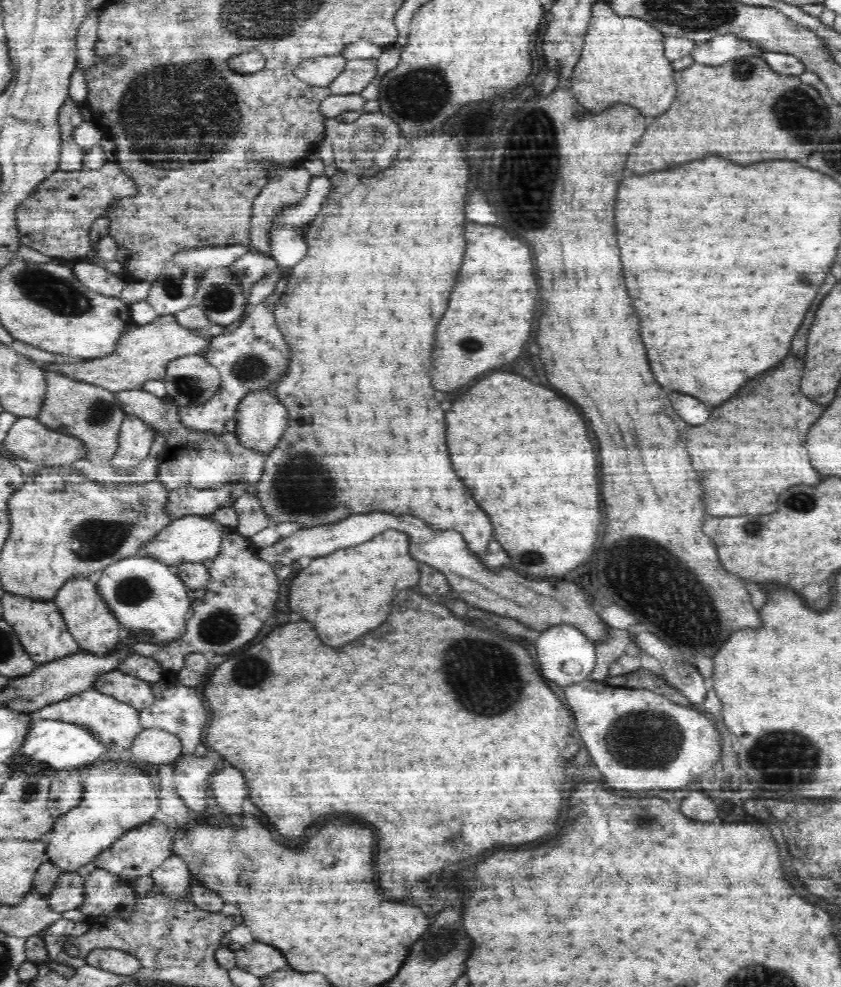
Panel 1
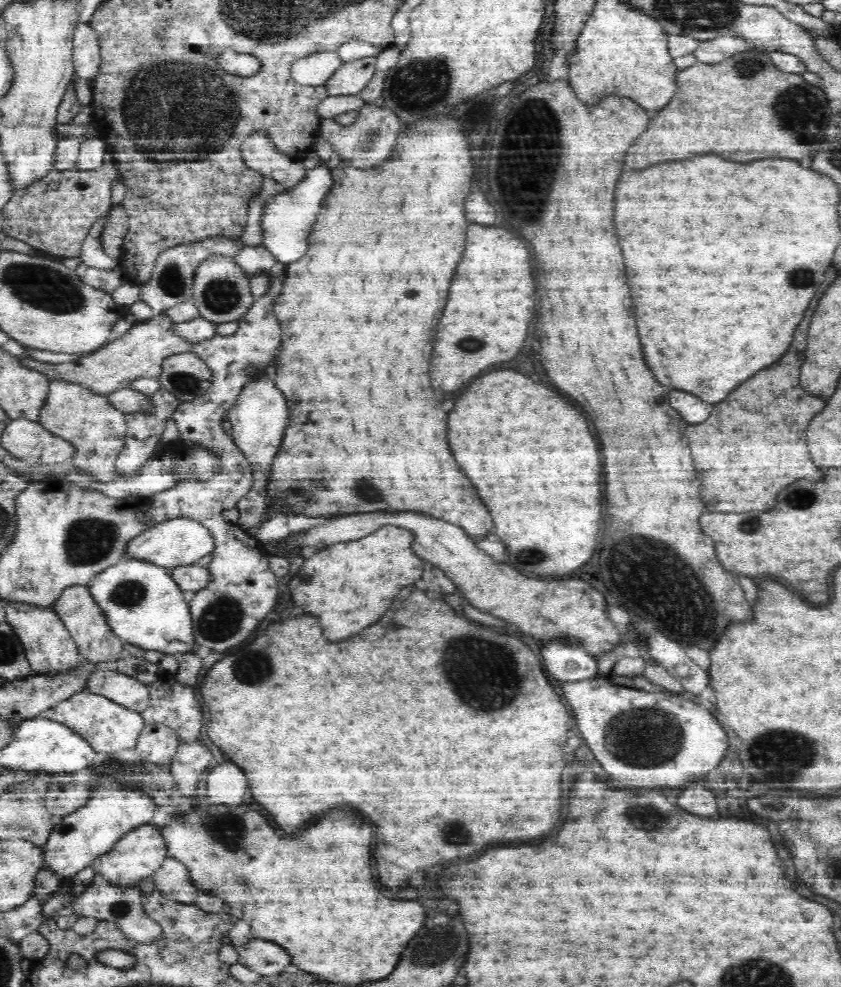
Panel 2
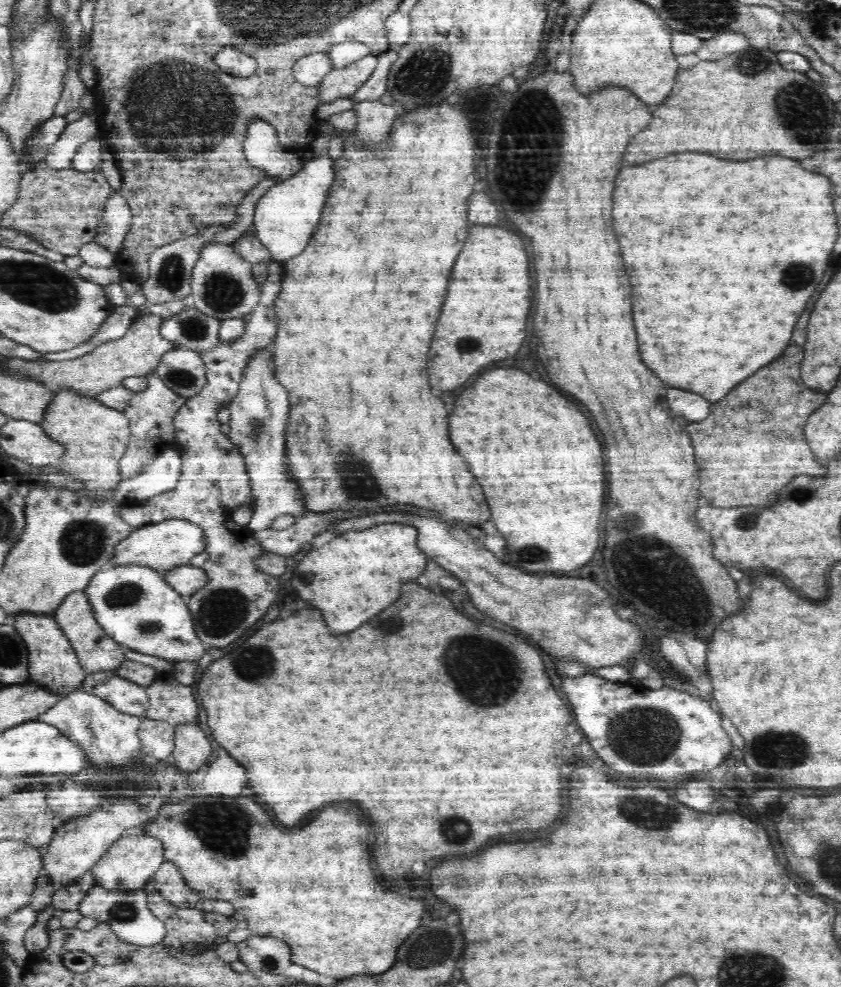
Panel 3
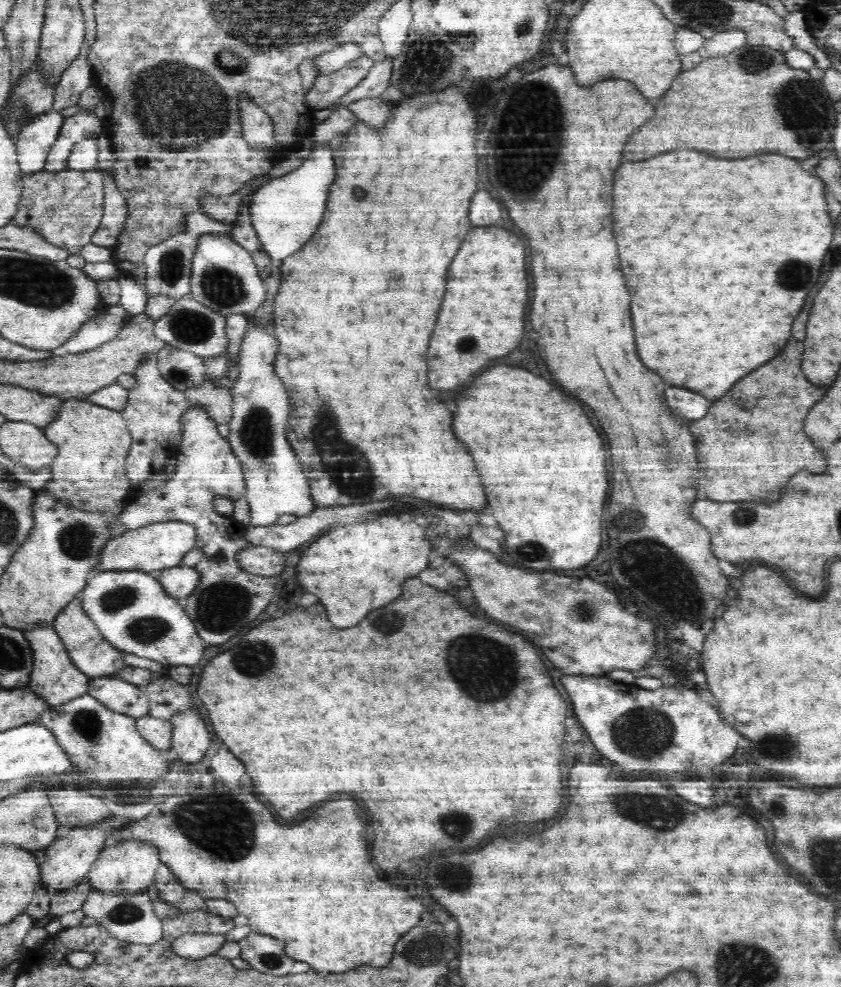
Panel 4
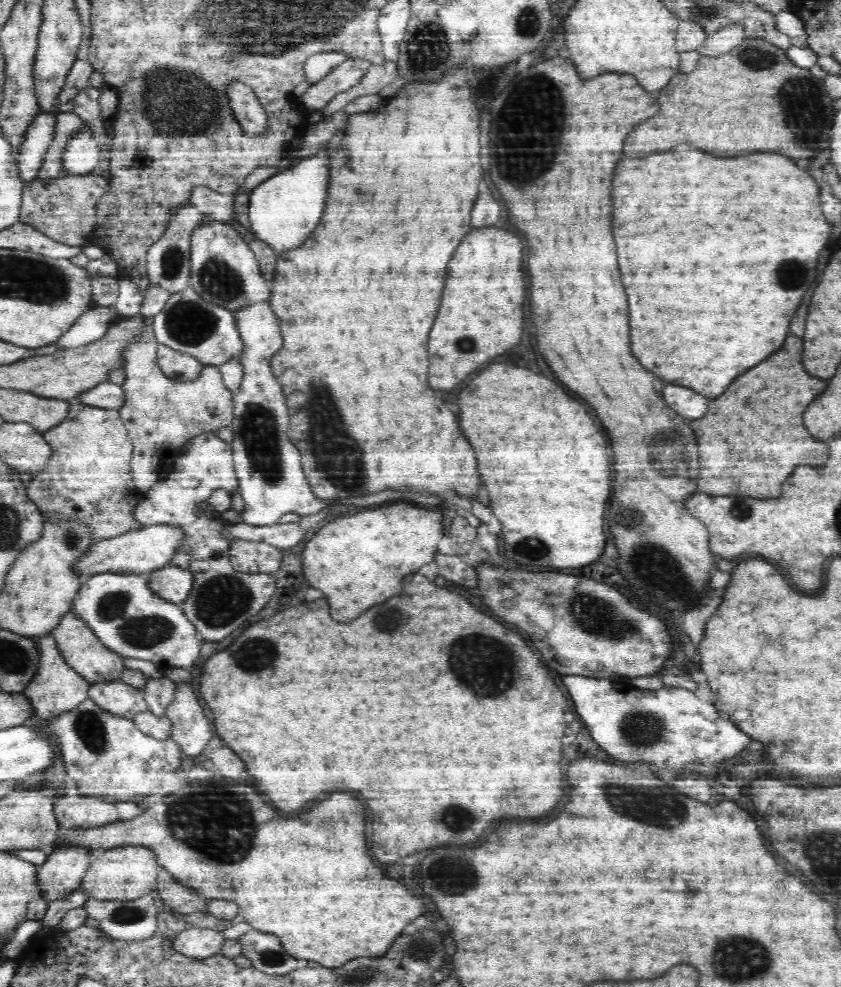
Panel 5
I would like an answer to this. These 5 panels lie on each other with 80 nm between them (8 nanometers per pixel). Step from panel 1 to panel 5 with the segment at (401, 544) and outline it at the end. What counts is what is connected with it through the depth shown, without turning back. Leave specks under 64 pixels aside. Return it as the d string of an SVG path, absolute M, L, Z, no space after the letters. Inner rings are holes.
M410 504L388 506L382 510L364 510L354 516L335 517L305 544L302 553L302 572L310 588L322 590L328 596L330 612L336 620L352 620L352 616L360 616L374 604L380 604L402 590L402 580L406 574L418 572L424 564L432 562L438 554L436 543L444 536L440 524L440 510L424 510Z

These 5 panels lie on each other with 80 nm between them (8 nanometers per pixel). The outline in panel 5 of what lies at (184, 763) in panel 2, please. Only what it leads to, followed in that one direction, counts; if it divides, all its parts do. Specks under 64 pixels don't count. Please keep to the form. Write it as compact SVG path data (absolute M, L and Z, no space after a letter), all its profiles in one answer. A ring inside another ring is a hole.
M178 684L178 692L173 692L172 704L168 705L165 716L171 721L171 736L182 747L183 756L197 757L207 751L206 744L212 738L212 726L188 684Z

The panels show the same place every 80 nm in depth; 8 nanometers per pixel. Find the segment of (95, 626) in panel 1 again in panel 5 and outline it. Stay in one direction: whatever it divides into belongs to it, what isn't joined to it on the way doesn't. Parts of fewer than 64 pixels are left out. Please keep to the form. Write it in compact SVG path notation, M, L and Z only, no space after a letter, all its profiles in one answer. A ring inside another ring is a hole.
M71 611L59 620L57 627L50 634L57 652L64 659L65 666L76 671L81 678L88 681L88 684L116 682L119 680L119 676L123 675L126 669L124 664L125 658L104 646L104 643L101 643L94 636L92 630L89 630L88 626L85 626L80 618L71 614Z

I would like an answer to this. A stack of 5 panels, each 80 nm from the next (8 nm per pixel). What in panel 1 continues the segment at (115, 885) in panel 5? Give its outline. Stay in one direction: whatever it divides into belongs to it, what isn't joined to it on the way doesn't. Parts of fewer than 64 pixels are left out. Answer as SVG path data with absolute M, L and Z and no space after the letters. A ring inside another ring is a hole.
M151 818L147 823L125 832L112 846L100 852L93 860L96 868L108 871L123 882L130 884L134 878L150 875L164 860L172 855L172 830L156 818Z

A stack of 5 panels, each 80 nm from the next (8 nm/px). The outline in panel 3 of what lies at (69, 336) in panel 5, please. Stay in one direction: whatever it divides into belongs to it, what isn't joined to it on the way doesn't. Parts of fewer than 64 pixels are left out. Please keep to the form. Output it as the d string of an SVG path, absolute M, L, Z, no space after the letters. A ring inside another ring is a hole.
M132 305L115 306L114 312L102 322L102 326L98 328L98 332L84 342L82 346L70 348L64 352L41 352L40 359L50 361L72 360L78 356L84 356L92 352L98 345L119 339L128 332L129 325L140 316L140 312L134 309Z

